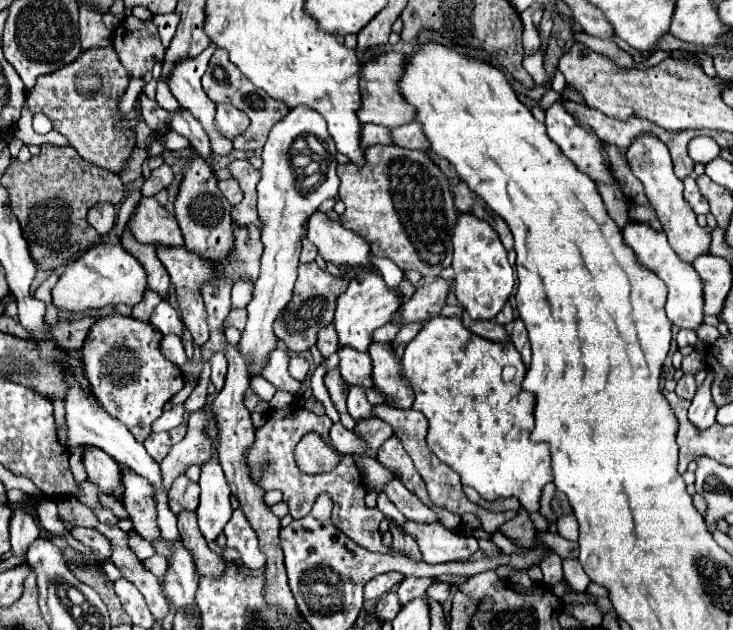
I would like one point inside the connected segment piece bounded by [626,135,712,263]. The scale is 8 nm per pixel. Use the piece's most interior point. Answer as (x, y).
(648, 157)

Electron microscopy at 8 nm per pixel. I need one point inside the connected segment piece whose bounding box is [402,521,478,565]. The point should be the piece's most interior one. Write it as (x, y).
(438, 545)

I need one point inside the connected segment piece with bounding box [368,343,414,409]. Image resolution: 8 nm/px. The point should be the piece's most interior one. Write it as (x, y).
(387, 377)

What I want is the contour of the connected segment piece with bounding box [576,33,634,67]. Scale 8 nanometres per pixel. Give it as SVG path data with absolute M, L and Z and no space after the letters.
M582 33L582 35L576 35L576 41L588 45L596 53L604 53L606 57L610 57L620 67L634 67L632 57L626 51L622 51L612 39L598 39L598 37L590 37L590 35Z

